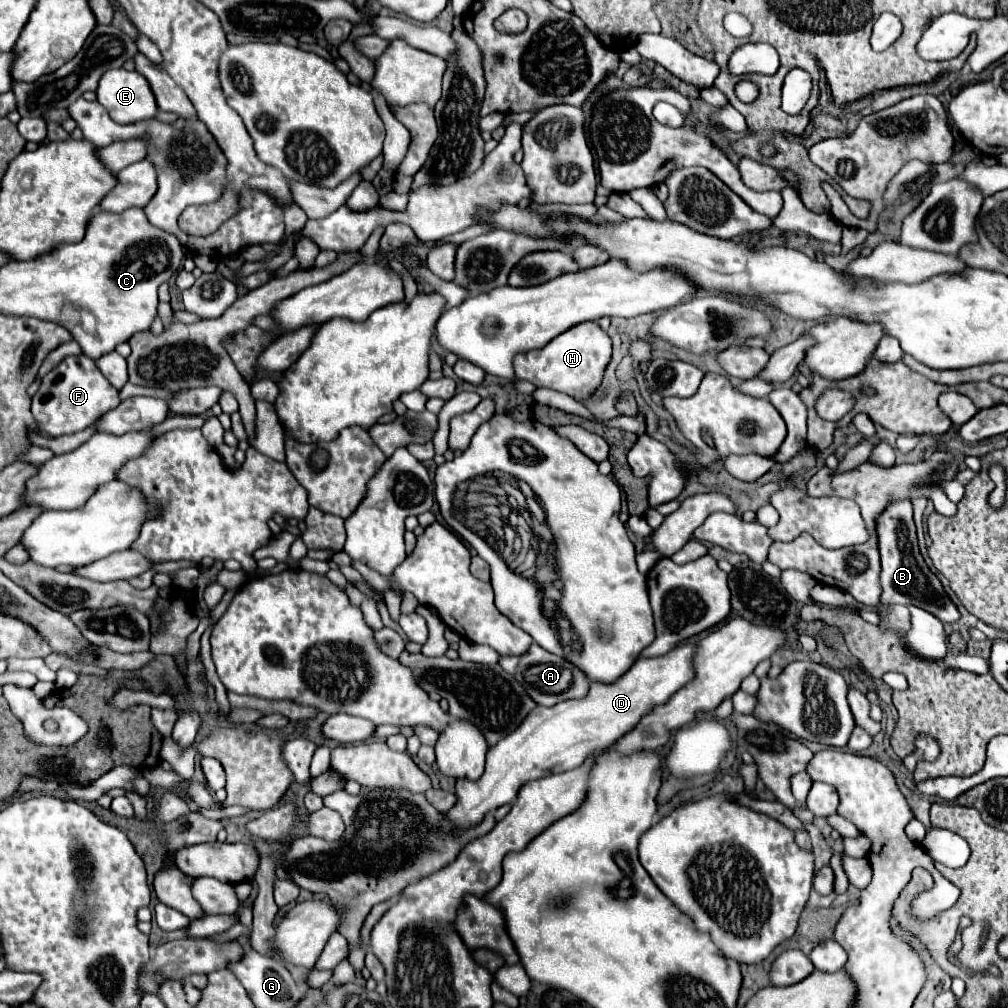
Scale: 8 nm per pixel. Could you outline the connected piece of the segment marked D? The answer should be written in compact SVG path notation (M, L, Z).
M685 642L663 656L637 658L637 662L619 680L611 684L591 682L587 696L581 700L559 702L551 708L537 706L531 710L513 734L505 736L489 750L485 774L477 782L465 778L457 780L457 804L445 814L445 818L449 818L449 822L457 822L461 830L465 830L465 826L477 826L487 812L511 804L525 782L573 770L581 766L591 752L609 748L617 738L635 728L641 714L651 712L653 706L671 698L693 678L693 652L695 644Z

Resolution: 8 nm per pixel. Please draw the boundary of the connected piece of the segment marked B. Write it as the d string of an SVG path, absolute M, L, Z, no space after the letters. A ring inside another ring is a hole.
M897 500L891 506L887 506L879 518L877 518L877 538L879 538L879 554L881 554L881 604L913 604L919 606L933 616L937 616L941 622L955 622L959 620L959 612L955 604L947 598L941 582L937 576L927 568L923 556L919 554L917 546L917 534L913 524L913 504L909 500Z

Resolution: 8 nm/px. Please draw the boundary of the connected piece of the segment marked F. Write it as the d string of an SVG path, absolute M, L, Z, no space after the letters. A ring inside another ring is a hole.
M79 354L63 358L49 374L43 376L41 386L31 402L31 414L37 422L37 430L55 438L85 430L101 414L117 408L119 402L119 392L109 384L101 370L97 370L97 364L89 356Z

